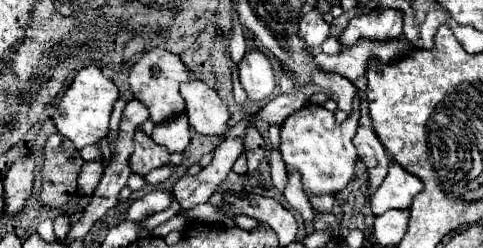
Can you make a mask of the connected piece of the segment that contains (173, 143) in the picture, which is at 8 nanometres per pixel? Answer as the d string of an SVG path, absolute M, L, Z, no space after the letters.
M174 115L168 123L160 123L160 127L154 127L152 139L154 143L160 143L164 147L168 147L170 153L182 153L188 143L190 143L190 135L188 135L188 115Z

